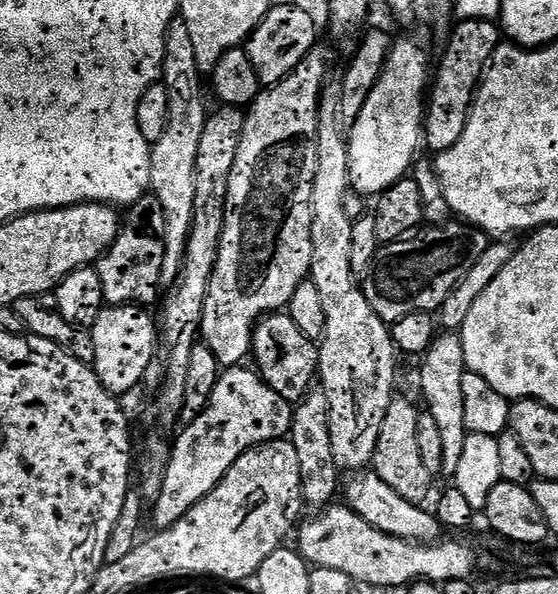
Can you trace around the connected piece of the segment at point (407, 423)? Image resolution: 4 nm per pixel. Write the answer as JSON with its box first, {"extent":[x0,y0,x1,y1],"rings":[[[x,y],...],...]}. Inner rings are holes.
{"extent":[373,399,433,505],"rings":[[[392,399],[385,414],[385,422],[381,426],[373,461],[373,471],[379,475],[381,482],[385,482],[385,486],[393,486],[393,490],[397,490],[401,498],[417,505],[422,505],[423,499],[430,494],[433,480],[433,473],[425,470],[425,462],[421,462],[421,450],[417,446],[420,415],[420,409],[415,409],[413,401]]]}

